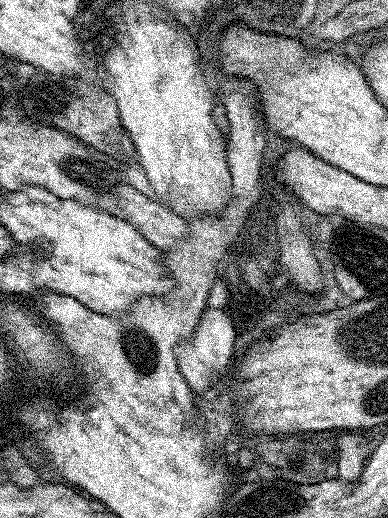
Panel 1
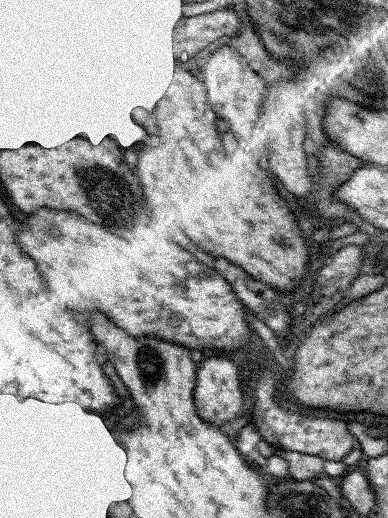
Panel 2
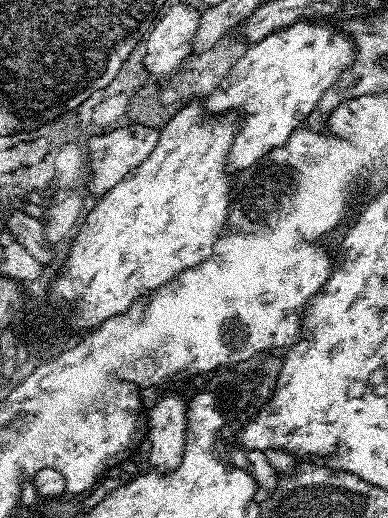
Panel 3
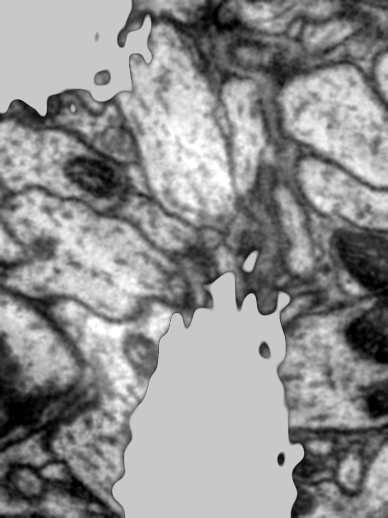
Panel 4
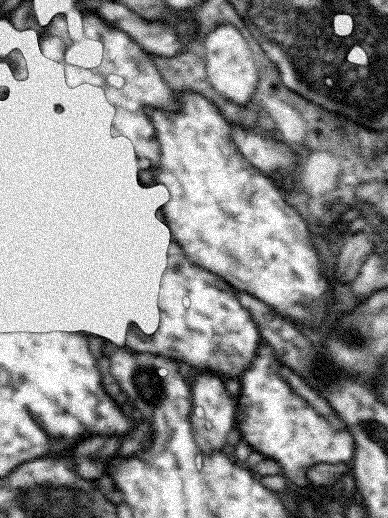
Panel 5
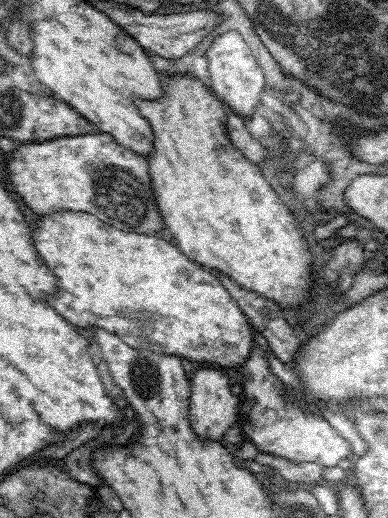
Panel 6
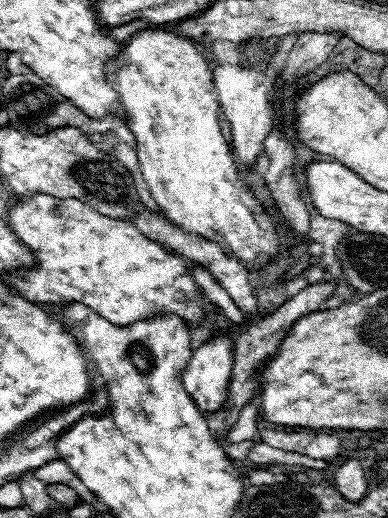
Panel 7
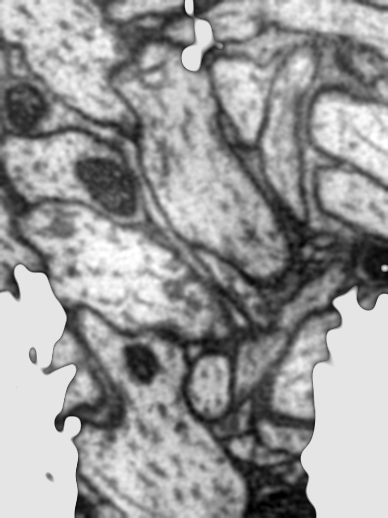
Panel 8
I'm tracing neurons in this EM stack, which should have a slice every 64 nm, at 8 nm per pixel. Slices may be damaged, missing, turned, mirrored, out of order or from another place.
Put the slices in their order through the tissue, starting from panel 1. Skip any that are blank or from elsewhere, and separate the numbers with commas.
1, 4, 7, 8, 2, 6, 5, 3

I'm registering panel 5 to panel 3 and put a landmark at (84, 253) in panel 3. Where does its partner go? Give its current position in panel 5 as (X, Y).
(312, 261)

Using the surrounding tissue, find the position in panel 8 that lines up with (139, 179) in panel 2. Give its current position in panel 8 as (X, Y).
(146, 174)

